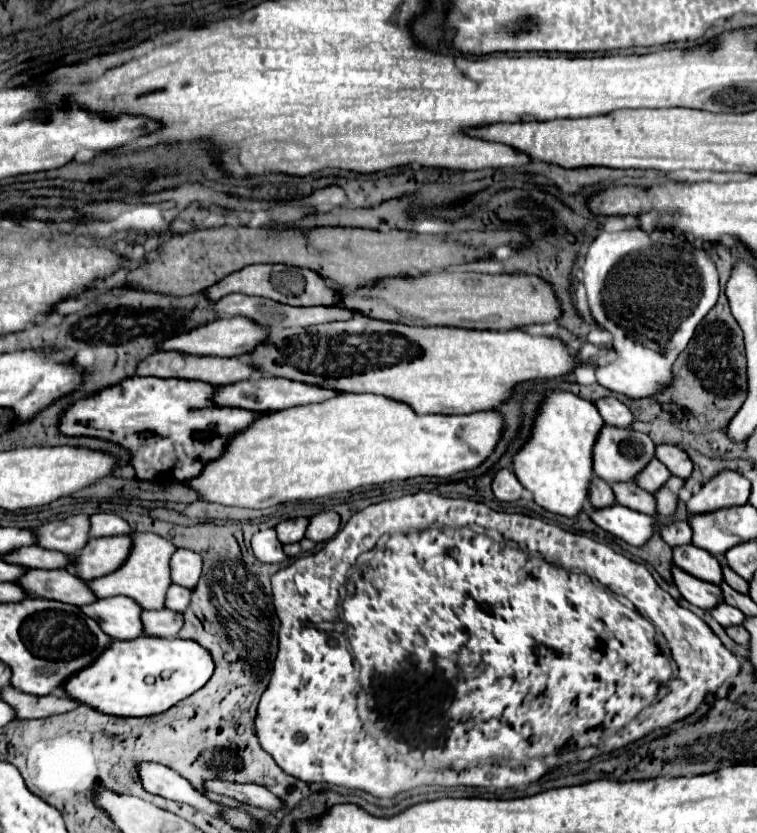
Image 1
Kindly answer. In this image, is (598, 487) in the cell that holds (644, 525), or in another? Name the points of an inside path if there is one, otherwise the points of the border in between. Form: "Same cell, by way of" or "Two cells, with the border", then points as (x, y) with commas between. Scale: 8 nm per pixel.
Two cells, with the border (593, 508), (601, 509), (613, 507), (613, 504), (616, 503)

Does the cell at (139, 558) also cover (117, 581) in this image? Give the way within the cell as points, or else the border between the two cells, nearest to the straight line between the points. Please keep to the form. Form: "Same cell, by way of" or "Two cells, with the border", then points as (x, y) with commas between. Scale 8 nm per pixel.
Same cell, by way of (128, 568)

